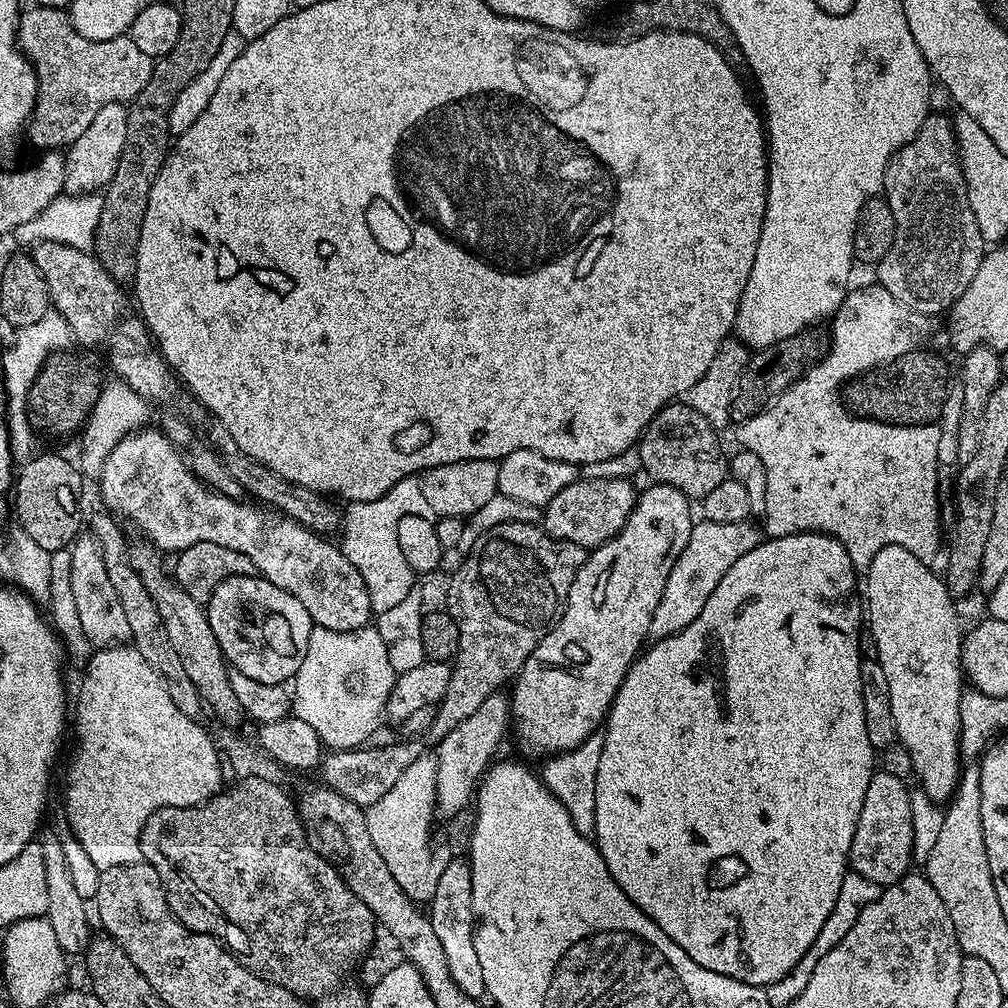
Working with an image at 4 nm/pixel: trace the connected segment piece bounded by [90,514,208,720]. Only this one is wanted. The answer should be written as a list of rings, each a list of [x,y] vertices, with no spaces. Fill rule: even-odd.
[[[112,514],[108,516],[96,516],[92,520],[91,535],[99,541],[102,546],[103,561],[106,565],[106,572],[110,577],[110,582],[113,583],[115,590],[118,592],[119,601],[122,602],[122,608],[125,611],[126,622],[131,628],[131,641],[142,658],[149,661],[155,669],[158,670],[163,681],[166,682],[166,688],[170,693],[170,698],[174,701],[174,706],[182,714],[186,714],[191,720],[203,719],[204,712],[207,713],[207,706],[197,690],[197,687],[192,684],[192,680],[188,677],[183,663],[177,651],[172,646],[168,631],[162,616],[152,600],[152,596],[148,594],[142,578],[138,574],[134,559],[130,554],[130,548],[126,540],[126,536],[122,529],[119,528],[117,517]]]

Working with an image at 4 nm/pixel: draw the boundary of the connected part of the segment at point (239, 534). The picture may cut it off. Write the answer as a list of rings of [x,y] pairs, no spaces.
[[[145,426],[138,432],[132,432],[104,459],[104,467],[99,469],[100,488],[104,491],[104,500],[117,517],[129,516],[158,547],[164,552],[179,554],[184,548],[196,542],[216,542],[232,550],[246,554],[256,566],[256,572],[263,575],[274,586],[286,590],[310,614],[313,625],[332,630],[356,630],[369,627],[374,613],[366,583],[355,566],[346,558],[341,549],[331,544],[331,539],[311,532],[298,521],[276,510],[269,510],[259,503],[243,504],[243,499],[224,495],[209,488],[192,471],[181,449],[159,427]]]

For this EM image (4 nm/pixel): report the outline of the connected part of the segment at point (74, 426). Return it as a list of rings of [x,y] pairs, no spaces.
[[[65,350],[49,355],[44,369],[32,383],[31,415],[37,425],[40,423],[46,431],[53,432],[56,436],[68,436],[71,432],[79,433],[88,423],[88,416],[100,397],[102,379],[100,380],[99,370],[86,357],[74,353]]]

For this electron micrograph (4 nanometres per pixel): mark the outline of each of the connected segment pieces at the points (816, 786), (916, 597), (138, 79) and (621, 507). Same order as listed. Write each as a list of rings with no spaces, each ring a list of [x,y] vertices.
[[[799,532],[793,536],[774,536],[765,539],[730,566],[730,570],[722,576],[722,582],[718,582],[718,586],[714,588],[714,594],[710,594],[706,606],[702,606],[702,614],[698,614],[698,618],[694,618],[690,626],[686,626],[678,634],[667,636],[664,640],[656,640],[652,649],[649,647],[633,660],[622,686],[616,692],[612,707],[608,710],[606,727],[602,732],[604,749],[602,758],[598,761],[596,779],[594,843],[599,848],[614,882],[618,882],[618,886],[622,886],[630,902],[634,902],[634,906],[644,911],[671,940],[678,942],[678,946],[682,946],[682,950],[686,950],[686,954],[690,954],[690,958],[694,958],[698,966],[706,966],[706,970],[714,970],[714,974],[726,974],[730,978],[738,978],[738,982],[746,982],[759,988],[773,984],[778,978],[785,976],[802,957],[809,955],[813,951],[812,943],[819,938],[824,923],[831,918],[832,911],[840,900],[840,891],[844,888],[844,871],[847,873],[850,868],[848,855],[850,846],[854,842],[854,830],[858,826],[862,802],[866,802],[866,788],[870,786],[870,778],[878,764],[877,749],[872,747],[866,730],[868,720],[864,717],[864,699],[860,685],[862,657],[859,650],[859,636],[862,629],[862,608],[861,605],[860,608],[856,605],[856,576],[858,574],[850,562],[850,554],[846,554],[841,544],[825,532]]]
[[[886,546],[878,552],[868,563],[866,575],[868,575],[868,608],[866,604],[866,628],[872,632],[875,645],[878,646],[878,656],[876,661],[882,666],[882,674],[886,674],[886,686],[888,687],[888,707],[887,715],[894,722],[894,731],[899,747],[905,748],[909,752],[909,762],[911,771],[920,779],[919,787],[926,793],[931,800],[937,802],[951,801],[960,787],[962,779],[962,757],[960,754],[960,697],[962,687],[962,669],[960,666],[960,649],[962,647],[962,631],[960,632],[960,616],[956,613],[957,601],[951,592],[948,591],[948,585],[944,583],[939,575],[931,572],[929,565],[923,560],[914,558],[910,550],[902,546]]]
[[[33,6],[20,15],[18,29],[20,51],[32,62],[36,69],[36,105],[32,118],[26,125],[26,136],[29,136],[40,150],[64,150],[78,138],[82,138],[86,126],[94,122],[94,114],[102,106],[111,104],[127,105],[150,82],[154,67],[153,57],[142,54],[132,41],[131,35],[125,34],[109,40],[91,40],[78,34],[72,25],[72,17],[62,8],[42,8]]]
[[[587,478],[578,479],[573,485],[555,494],[551,502],[542,508],[542,527],[556,540],[565,540],[582,546],[585,550],[599,548],[607,540],[613,540],[624,528],[624,523],[636,508],[638,488],[631,479]]]

